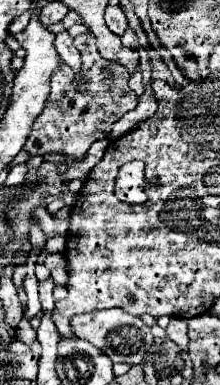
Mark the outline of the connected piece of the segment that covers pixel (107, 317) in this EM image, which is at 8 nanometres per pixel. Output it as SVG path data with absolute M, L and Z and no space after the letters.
M105 309L105 311L93 311L93 313L83 313L83 315L73 315L71 317L71 329L75 337L85 339L93 343L97 349L101 349L107 357L111 357L113 363L131 363L139 365L143 363L145 353L153 347L153 335L151 329L135 315L125 313L123 309Z

